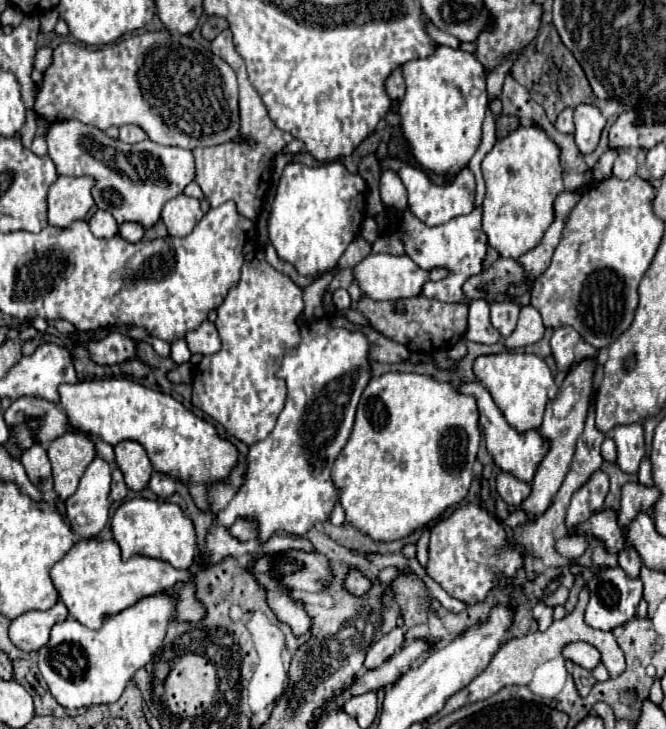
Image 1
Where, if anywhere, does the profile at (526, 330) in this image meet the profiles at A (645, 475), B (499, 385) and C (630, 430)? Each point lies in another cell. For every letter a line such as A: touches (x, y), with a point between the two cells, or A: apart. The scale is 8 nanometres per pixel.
A: apart
B: touches (512, 349)
C: apart

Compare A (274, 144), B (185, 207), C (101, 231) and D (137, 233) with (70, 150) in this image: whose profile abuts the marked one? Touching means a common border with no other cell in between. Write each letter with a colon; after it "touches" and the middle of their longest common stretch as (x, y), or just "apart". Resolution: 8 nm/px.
A: touches (194, 164)
B: touches (166, 202)
C: touches (110, 214)
D: touches (133, 221)

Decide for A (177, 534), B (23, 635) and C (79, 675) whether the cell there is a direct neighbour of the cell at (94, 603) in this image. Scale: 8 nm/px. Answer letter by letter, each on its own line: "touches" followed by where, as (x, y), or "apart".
A: touches (146, 556)
B: touches (65, 606)
C: touches (133, 604)

